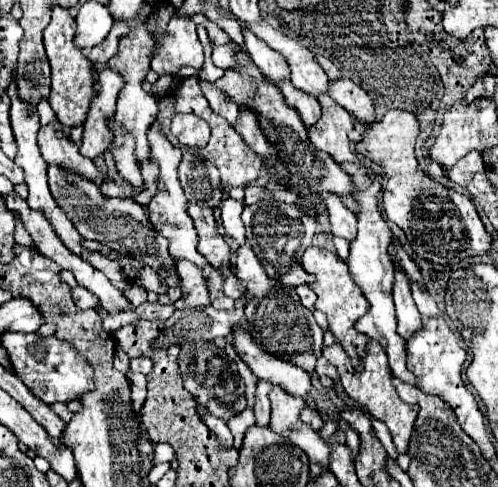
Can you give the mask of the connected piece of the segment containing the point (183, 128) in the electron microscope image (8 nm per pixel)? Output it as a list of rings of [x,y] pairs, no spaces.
[[[176,115],[170,123],[170,133],[186,147],[204,147],[210,139],[208,123],[194,115]]]

